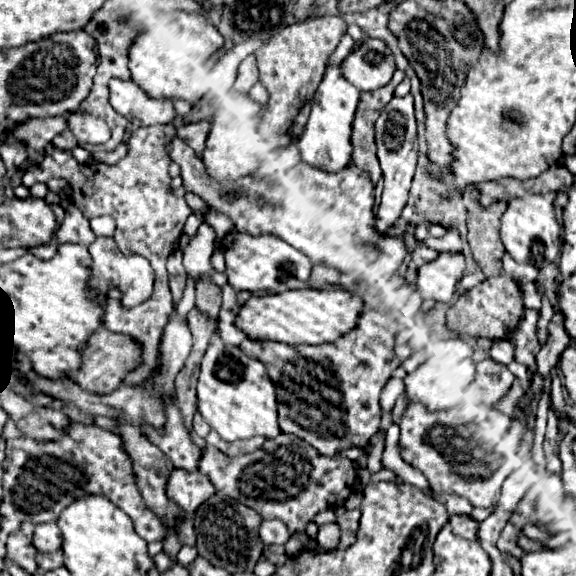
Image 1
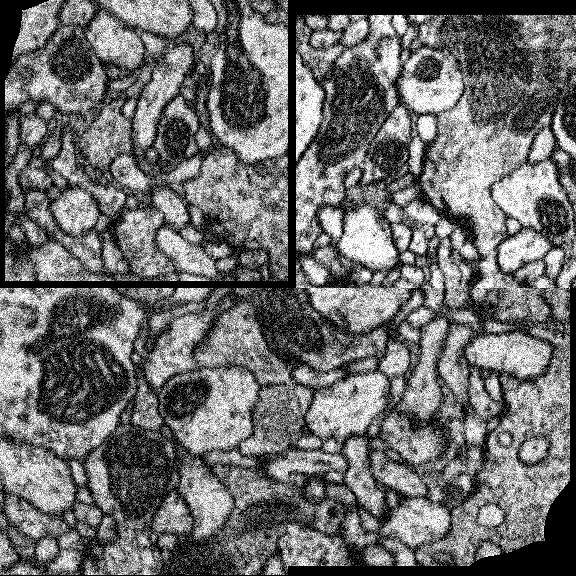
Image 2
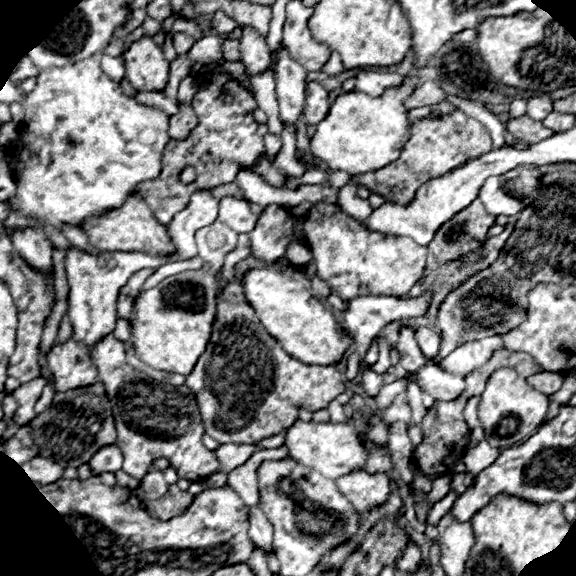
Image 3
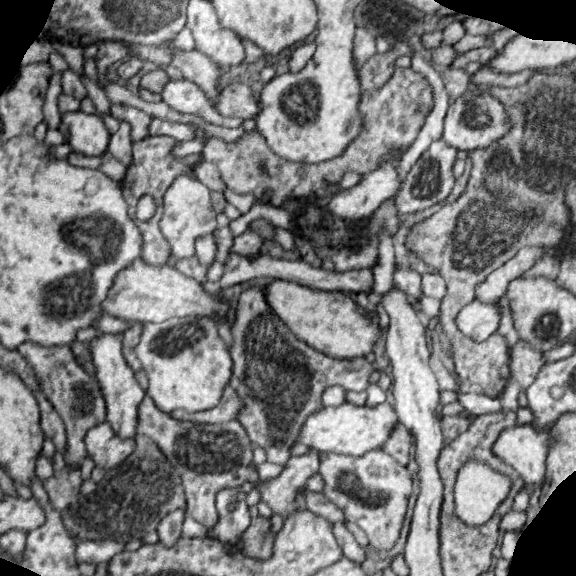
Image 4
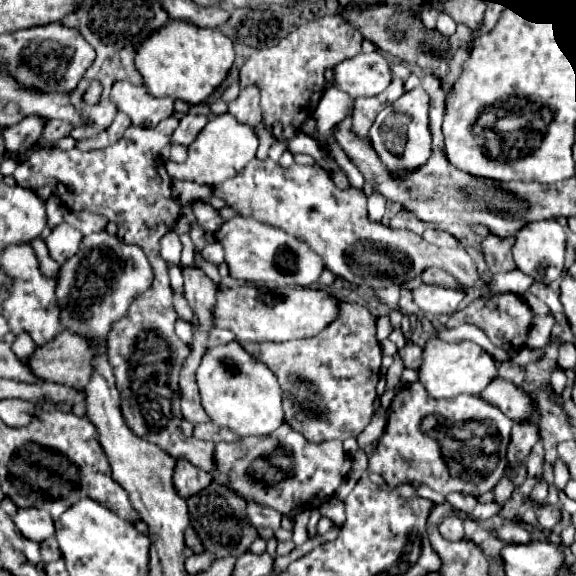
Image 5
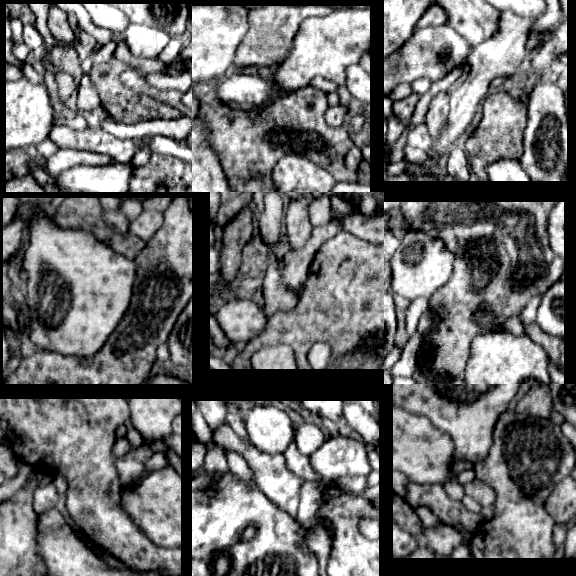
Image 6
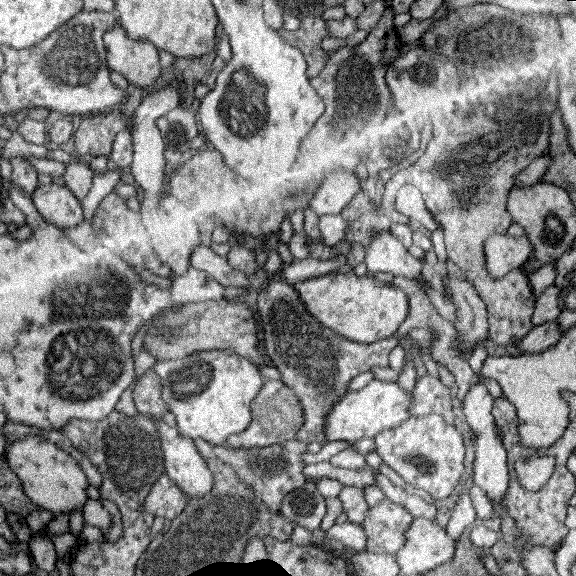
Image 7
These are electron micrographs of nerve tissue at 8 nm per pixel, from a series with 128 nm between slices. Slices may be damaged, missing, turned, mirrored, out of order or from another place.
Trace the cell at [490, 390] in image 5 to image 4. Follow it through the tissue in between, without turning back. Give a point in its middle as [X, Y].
[401, 441]

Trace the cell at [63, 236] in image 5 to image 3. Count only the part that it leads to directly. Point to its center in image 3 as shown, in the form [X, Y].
[84, 146]

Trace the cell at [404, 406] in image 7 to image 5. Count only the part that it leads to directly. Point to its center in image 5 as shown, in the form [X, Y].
[449, 369]

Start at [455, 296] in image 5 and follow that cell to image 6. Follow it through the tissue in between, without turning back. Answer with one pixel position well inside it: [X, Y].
[145, 42]

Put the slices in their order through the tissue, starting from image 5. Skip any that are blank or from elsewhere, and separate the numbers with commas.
5, 1, 3, 4, 7, 2, 6

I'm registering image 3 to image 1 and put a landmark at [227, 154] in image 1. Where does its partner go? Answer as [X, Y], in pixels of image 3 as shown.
[332, 139]

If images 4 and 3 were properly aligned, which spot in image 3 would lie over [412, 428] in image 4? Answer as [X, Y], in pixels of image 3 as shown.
[356, 462]

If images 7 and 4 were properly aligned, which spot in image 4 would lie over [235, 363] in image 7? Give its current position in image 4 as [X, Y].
[209, 345]

